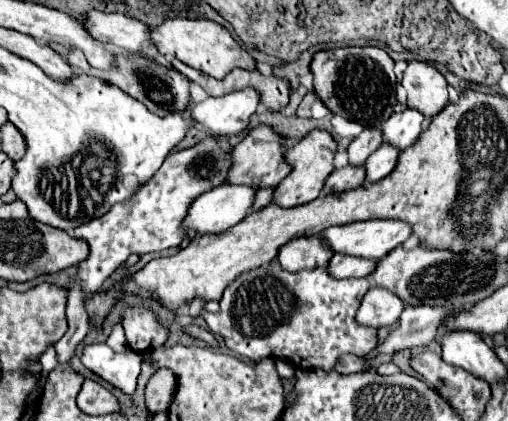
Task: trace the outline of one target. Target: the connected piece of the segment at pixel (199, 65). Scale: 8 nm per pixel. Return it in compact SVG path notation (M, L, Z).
M182 17L166 19L164 23L150 27L150 39L154 47L160 51L160 55L174 55L186 65L218 79L228 75L236 67L248 71L256 69L256 61L236 43L236 39L228 33L228 29L208 19L182 19Z

